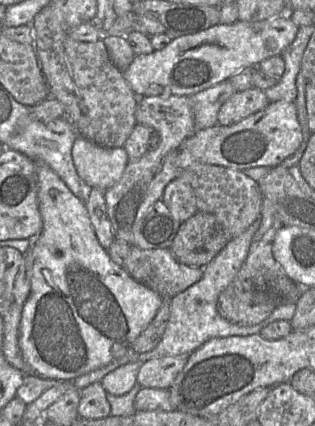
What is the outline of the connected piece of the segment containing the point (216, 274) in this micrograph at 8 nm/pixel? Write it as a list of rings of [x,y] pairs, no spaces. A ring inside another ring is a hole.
[[[259,216],[259,218],[247,230],[237,237],[232,238],[225,248],[208,264],[206,264],[203,269],[203,276],[198,282],[169,299],[169,320],[160,342],[155,348],[144,353],[136,353],[133,350],[130,350],[126,355],[113,360],[108,365],[88,372],[73,380],[74,387],[81,390],[94,382],[101,382],[102,378],[106,374],[130,362],[140,361],[144,363],[151,358],[190,354],[211,338],[258,334],[264,327],[274,321],[290,321],[295,314],[295,303],[278,305],[264,321],[252,326],[239,326],[232,324],[222,318],[217,311],[218,297],[220,293],[233,281],[246,260],[252,238],[258,230],[260,223],[261,221]]]

